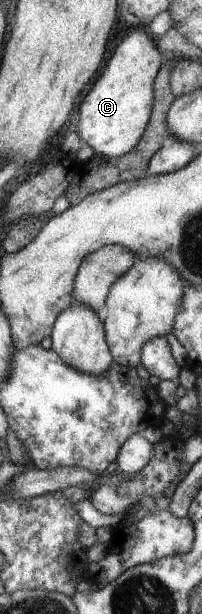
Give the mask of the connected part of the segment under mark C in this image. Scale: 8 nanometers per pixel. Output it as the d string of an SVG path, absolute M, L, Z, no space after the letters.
M132 29L110 56L104 74L100 74L92 90L84 96L84 102L80 102L78 134L95 154L119 157L142 140L154 102L154 76L158 76L162 66L162 54L156 45L144 29Z

